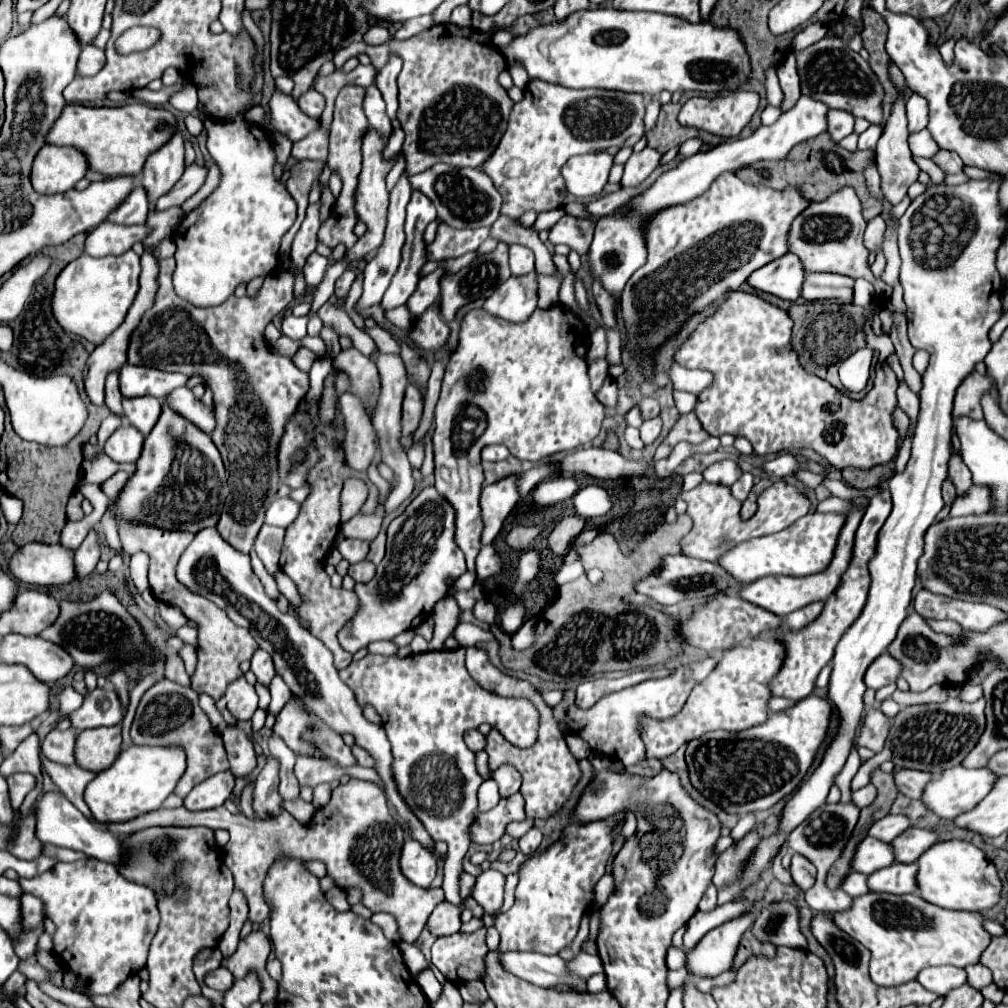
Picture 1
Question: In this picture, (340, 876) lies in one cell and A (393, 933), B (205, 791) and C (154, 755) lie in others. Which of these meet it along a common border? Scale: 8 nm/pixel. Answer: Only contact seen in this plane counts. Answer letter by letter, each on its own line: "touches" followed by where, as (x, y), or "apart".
A: touches (398, 927)
B: touches (201, 810)
C: touches (136, 816)

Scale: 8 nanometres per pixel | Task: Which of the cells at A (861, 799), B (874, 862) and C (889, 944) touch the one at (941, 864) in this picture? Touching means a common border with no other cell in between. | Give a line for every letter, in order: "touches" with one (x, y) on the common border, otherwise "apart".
A: apart
B: apart
C: touches (948, 908)

